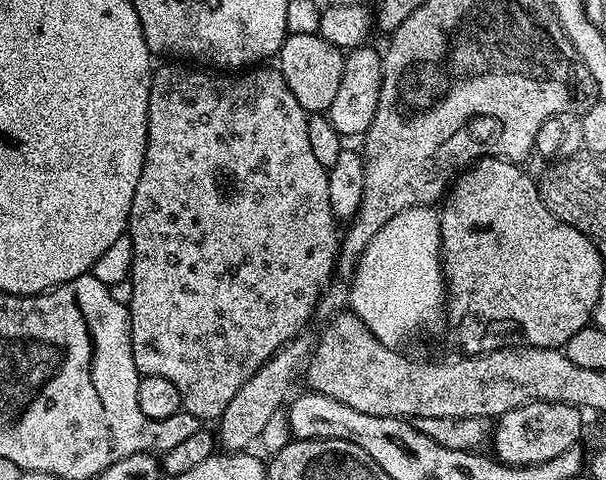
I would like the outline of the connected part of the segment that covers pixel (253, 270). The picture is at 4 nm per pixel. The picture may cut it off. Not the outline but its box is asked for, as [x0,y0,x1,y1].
[128,62,340,422]

